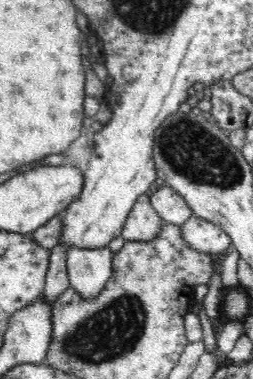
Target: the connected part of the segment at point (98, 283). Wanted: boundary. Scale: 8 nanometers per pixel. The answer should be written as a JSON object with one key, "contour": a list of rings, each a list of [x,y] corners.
{"contour":[[[69,248],[66,252],[70,286],[79,297],[97,297],[112,276],[111,249]]]}

